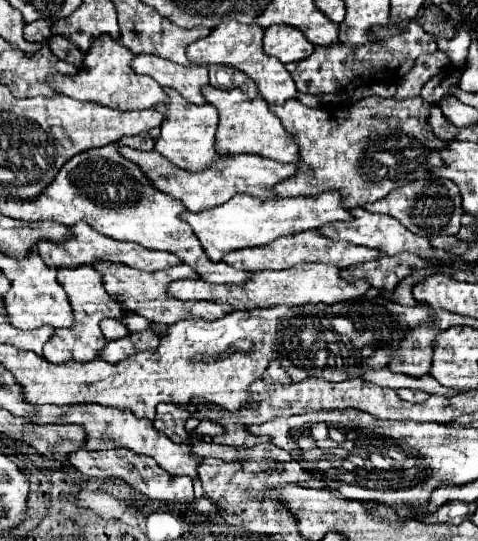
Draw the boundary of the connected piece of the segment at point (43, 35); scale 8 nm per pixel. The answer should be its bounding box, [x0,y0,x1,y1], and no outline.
[24,21,52,43]

